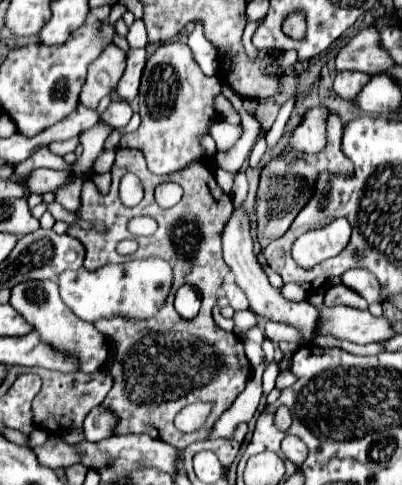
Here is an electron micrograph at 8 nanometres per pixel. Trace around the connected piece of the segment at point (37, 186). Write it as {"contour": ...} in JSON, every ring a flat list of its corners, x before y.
{"contour":[[35,169,31,171,25,179,23,185,31,191,31,193,47,193,57,189,61,183,65,183,69,179,67,171,53,171,53,169]]}

